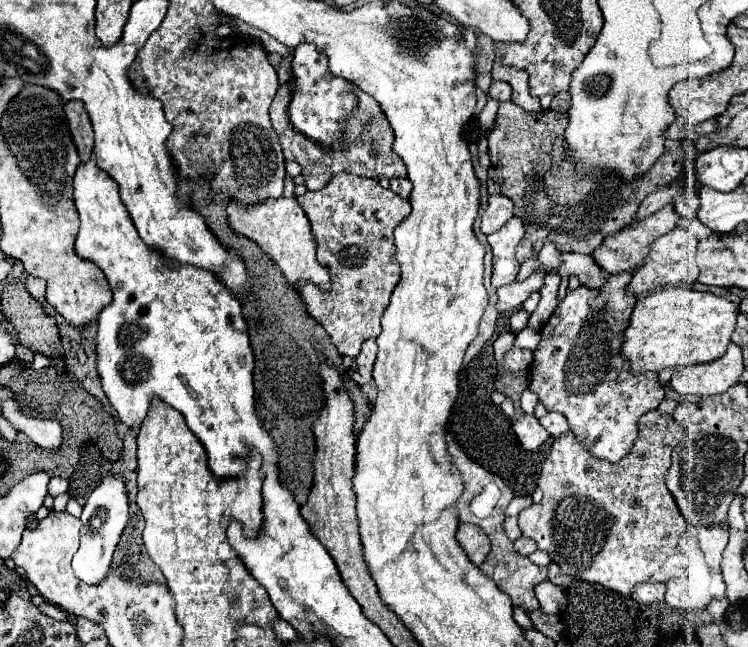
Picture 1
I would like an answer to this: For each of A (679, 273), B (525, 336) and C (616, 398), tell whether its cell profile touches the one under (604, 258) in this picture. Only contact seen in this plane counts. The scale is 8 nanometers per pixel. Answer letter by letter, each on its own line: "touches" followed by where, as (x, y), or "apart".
A: touches (650, 247)
B: apart
C: touches (621, 272)

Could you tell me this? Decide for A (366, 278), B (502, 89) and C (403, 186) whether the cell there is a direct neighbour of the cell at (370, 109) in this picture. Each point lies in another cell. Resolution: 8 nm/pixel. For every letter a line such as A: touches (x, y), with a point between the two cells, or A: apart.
A: touches (343, 172)
B: apart
C: touches (398, 178)

